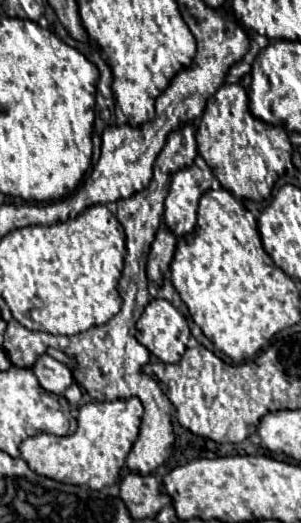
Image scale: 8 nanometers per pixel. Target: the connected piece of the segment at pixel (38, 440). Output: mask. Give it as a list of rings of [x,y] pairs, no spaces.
[[[138,398],[112,400],[112,402],[88,402],[78,410],[78,428],[72,436],[52,436],[38,434],[20,444],[22,458],[28,466],[42,476],[64,484],[90,486],[92,490],[102,490],[114,486],[132,444],[138,438],[142,422],[142,402]]]

